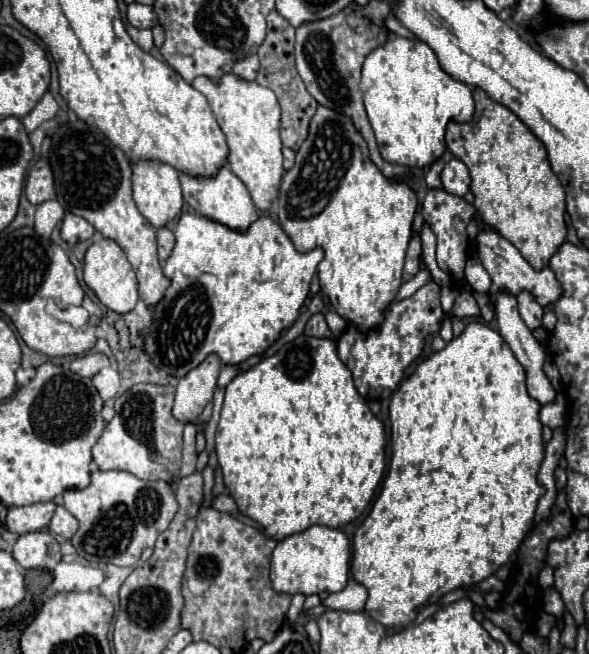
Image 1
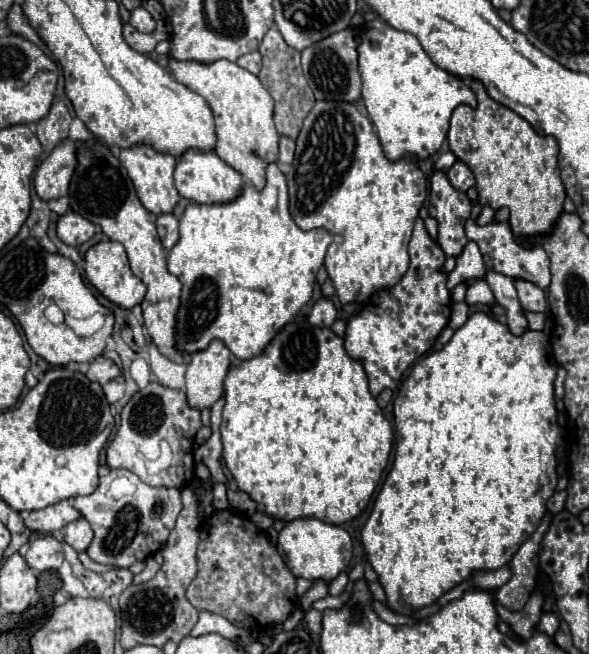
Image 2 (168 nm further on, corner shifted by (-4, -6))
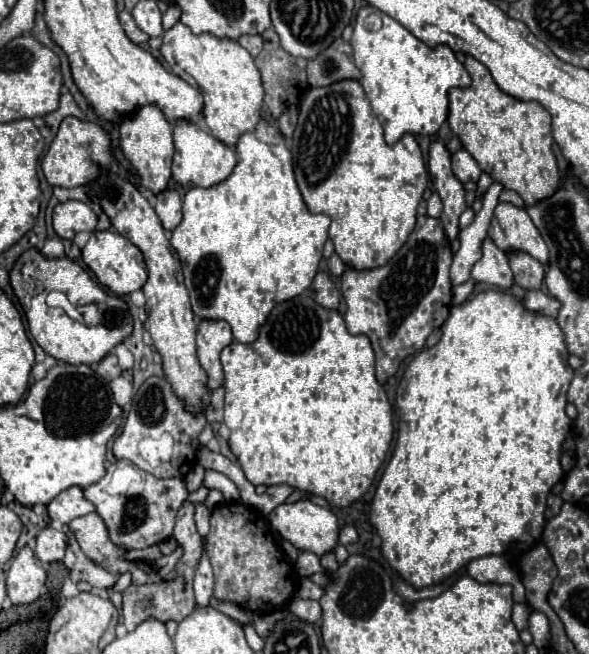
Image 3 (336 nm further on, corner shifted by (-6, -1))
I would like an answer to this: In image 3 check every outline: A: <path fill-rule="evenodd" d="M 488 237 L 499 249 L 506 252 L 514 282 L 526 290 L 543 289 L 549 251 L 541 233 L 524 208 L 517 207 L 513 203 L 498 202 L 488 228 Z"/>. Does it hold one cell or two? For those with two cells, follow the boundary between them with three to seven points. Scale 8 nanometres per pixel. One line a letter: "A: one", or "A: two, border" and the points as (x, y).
A: two, border (506, 252), (509, 250), (524, 250), (545, 265)

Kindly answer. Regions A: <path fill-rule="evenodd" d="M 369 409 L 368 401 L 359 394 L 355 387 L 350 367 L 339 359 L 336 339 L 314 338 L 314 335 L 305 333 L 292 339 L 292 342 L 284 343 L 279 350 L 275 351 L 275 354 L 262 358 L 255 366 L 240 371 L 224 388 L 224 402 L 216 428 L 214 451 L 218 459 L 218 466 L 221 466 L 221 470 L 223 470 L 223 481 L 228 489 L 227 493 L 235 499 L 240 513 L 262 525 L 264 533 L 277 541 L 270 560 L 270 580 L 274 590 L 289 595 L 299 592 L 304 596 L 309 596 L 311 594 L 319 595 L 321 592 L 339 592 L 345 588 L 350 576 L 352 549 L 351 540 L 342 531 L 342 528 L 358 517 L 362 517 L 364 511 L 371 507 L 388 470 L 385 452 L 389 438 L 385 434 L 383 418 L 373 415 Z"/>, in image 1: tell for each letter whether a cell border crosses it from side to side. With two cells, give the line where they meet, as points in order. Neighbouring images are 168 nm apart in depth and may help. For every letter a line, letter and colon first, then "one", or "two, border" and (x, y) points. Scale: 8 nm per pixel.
A: two, border (341, 529), (314, 524), (286, 534), (277, 541)

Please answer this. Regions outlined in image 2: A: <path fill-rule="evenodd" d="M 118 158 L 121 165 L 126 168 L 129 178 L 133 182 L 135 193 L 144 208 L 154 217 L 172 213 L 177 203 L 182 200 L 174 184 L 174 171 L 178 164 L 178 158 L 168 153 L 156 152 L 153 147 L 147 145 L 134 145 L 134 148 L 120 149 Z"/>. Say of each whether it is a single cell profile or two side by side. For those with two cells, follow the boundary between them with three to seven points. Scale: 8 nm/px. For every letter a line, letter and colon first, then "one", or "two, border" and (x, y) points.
A: one

